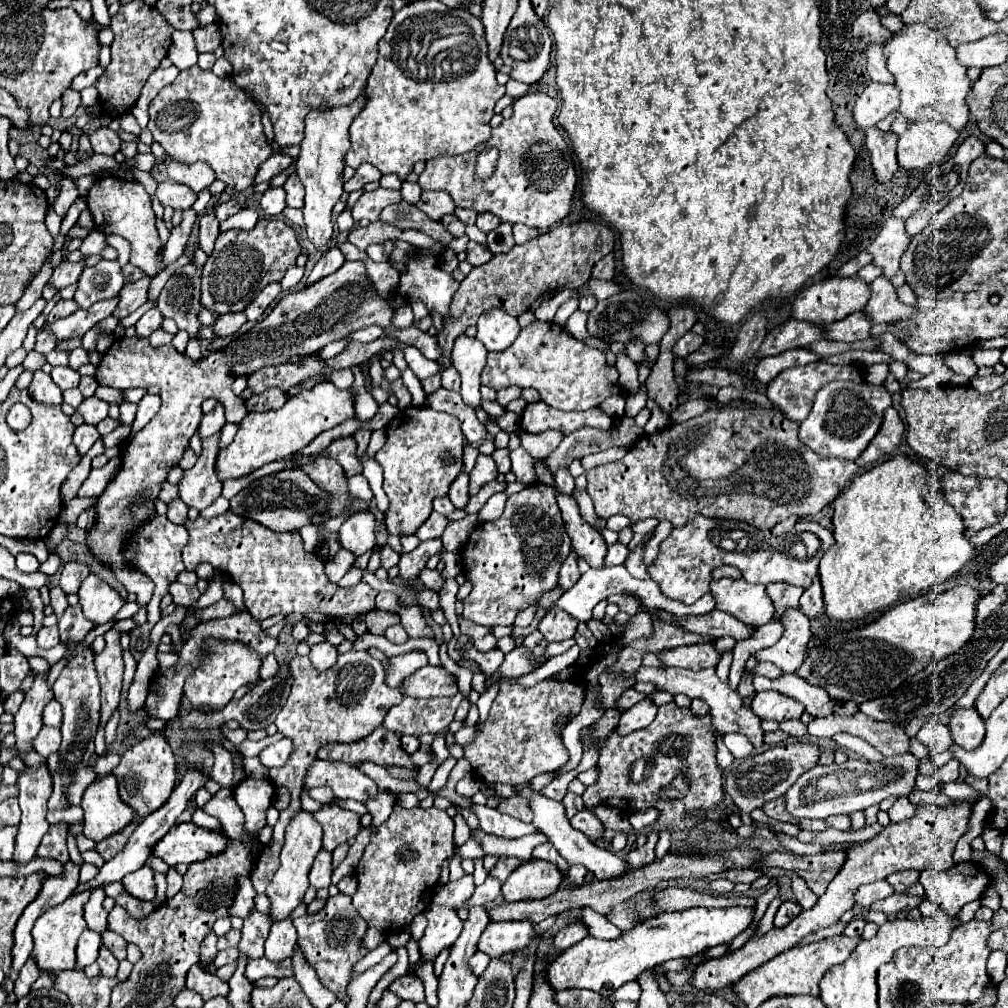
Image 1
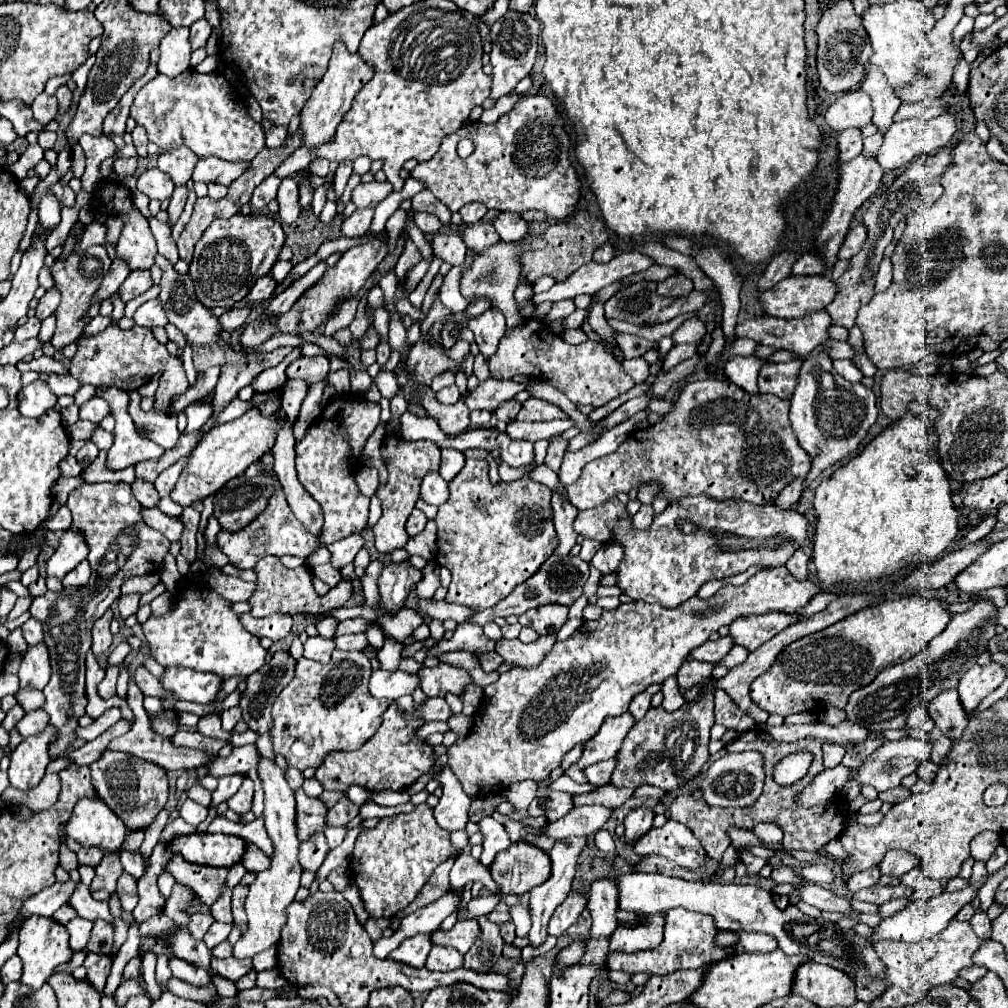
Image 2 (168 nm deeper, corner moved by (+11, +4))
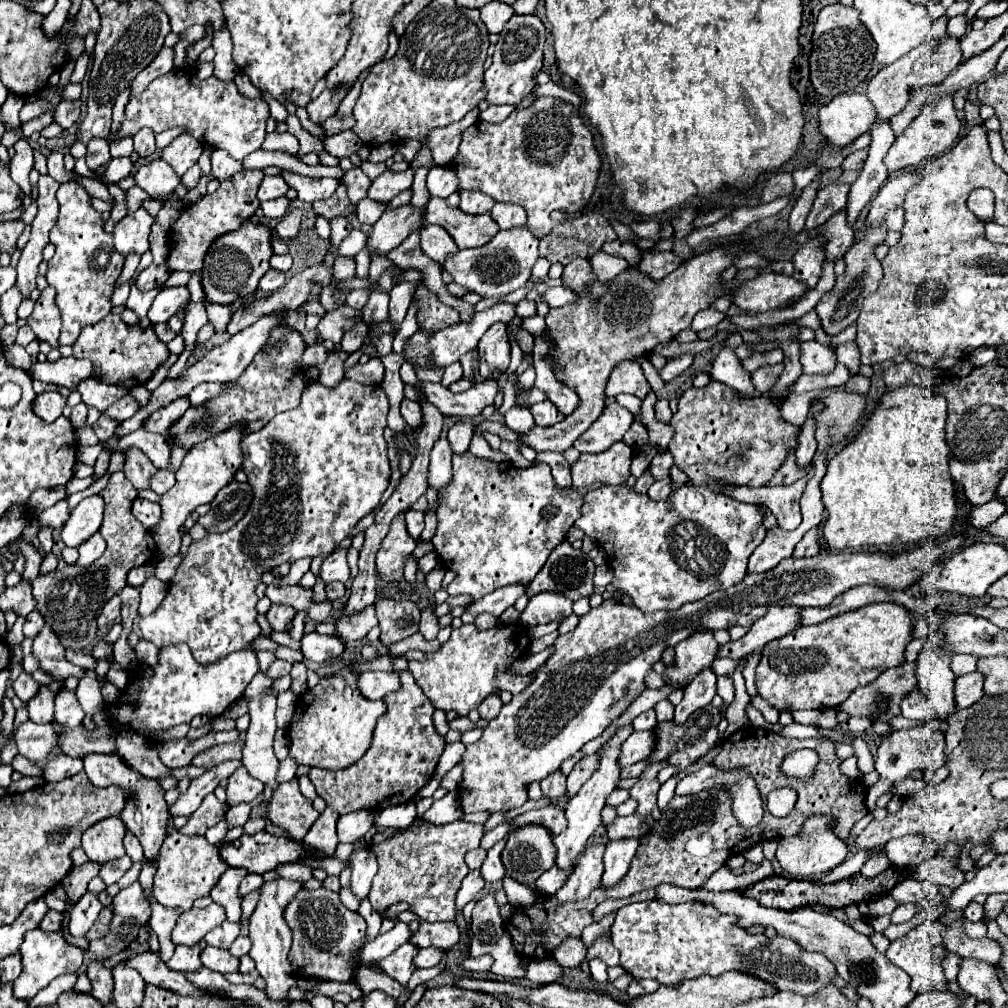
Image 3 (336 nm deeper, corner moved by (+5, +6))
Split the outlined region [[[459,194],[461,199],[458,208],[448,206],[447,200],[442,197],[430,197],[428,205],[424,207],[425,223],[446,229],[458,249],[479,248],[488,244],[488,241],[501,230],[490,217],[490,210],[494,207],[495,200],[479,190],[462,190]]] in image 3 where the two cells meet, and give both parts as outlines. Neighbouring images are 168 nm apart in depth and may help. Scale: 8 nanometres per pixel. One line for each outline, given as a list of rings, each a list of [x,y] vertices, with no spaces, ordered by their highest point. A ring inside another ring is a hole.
[[[462,190],[459,191],[460,203],[459,208],[466,214],[478,215],[490,213],[494,207],[495,200],[488,194],[483,194],[479,190]]]
[[[430,197],[424,208],[425,223],[446,229],[458,249],[484,246],[501,230],[490,213],[466,214],[459,207],[448,206],[447,200],[442,197]]]

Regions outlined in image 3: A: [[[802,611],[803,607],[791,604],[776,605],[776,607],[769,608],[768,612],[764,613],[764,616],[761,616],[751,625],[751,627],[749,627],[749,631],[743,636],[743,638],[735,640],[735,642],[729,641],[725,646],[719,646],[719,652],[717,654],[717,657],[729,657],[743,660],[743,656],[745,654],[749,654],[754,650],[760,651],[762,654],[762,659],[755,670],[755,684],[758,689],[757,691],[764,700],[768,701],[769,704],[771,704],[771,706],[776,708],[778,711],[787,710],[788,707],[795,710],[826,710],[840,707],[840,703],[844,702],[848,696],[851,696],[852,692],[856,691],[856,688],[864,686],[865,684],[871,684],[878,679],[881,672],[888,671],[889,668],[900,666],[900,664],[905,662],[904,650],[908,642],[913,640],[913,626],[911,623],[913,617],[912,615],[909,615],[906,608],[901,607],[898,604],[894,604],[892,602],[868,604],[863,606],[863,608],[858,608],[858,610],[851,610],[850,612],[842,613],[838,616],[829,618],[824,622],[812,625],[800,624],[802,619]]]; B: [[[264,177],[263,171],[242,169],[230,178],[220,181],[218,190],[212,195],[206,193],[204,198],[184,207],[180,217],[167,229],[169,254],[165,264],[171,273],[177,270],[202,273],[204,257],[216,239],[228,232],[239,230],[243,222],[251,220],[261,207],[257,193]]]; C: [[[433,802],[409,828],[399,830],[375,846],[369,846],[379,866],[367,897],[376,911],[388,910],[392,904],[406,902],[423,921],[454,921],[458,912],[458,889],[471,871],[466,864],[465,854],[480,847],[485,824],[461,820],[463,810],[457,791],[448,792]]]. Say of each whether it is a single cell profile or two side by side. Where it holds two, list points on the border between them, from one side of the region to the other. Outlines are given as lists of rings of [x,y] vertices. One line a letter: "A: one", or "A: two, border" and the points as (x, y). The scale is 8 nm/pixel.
A: two, border (800, 626), (797, 626), (781, 638), (773, 639), (761, 651)
B: one
C: two, border (460, 819), (440, 825), (418, 820)

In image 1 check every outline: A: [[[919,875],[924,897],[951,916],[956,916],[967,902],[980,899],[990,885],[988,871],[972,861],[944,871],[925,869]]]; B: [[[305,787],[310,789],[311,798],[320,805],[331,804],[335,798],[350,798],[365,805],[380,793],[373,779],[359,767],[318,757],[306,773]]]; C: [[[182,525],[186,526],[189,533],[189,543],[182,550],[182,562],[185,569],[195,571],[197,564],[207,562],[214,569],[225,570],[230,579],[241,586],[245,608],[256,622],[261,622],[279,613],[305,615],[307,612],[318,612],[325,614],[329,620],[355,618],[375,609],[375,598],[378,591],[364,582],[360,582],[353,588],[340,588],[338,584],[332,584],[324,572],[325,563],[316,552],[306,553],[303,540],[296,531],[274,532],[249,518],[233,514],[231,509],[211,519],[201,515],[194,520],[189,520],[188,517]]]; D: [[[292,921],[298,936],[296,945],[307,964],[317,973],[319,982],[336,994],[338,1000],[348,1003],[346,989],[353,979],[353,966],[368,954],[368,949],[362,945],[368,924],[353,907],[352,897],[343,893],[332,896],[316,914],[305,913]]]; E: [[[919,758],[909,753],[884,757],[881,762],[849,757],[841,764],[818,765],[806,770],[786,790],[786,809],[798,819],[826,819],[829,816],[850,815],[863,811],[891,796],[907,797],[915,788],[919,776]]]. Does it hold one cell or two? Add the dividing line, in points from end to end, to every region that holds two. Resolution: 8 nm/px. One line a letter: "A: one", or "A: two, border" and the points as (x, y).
A: one
B: two, border (310, 789), (316, 786), (328, 786), (335, 797)
C: one
D: one
E: one

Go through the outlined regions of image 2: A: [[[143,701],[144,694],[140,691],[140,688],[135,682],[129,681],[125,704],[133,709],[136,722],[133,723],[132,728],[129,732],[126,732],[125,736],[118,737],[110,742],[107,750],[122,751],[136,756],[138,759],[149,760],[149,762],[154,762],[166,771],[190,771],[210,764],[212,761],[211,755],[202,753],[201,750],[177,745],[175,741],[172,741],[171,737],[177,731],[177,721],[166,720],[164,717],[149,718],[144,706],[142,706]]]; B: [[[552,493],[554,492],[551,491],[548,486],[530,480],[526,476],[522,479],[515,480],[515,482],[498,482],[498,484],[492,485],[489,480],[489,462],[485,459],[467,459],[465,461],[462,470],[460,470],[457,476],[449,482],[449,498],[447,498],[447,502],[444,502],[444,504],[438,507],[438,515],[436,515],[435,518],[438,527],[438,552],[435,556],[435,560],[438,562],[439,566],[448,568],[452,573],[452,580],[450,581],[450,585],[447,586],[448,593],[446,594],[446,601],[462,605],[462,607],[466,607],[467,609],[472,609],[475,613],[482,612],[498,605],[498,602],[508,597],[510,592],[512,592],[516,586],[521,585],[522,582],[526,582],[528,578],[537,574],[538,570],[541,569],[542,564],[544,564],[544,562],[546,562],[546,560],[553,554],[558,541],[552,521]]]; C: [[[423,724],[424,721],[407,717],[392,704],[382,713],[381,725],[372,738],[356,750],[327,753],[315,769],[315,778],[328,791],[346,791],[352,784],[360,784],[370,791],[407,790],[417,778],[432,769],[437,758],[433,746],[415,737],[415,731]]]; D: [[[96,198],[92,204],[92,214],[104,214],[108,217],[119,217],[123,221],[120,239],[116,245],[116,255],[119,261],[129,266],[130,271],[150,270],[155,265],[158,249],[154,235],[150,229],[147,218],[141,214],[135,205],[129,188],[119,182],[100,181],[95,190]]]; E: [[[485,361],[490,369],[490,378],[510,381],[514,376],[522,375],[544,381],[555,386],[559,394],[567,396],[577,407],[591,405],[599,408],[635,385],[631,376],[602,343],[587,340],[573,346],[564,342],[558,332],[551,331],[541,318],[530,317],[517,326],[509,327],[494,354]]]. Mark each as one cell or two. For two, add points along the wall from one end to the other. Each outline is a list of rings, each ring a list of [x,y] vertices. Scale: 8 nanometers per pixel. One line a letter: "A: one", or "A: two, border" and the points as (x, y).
A: two, border (150, 718), (151, 727), (156, 732), (170, 737)
B: one
C: one
D: one
E: one

